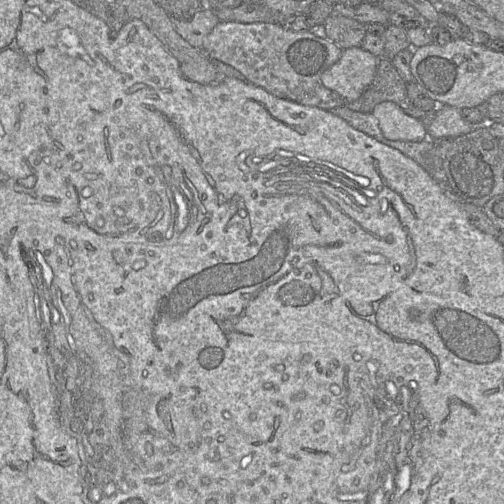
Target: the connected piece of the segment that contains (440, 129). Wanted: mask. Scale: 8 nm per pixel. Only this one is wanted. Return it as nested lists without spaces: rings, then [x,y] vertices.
[[[438,105],[434,115],[428,119],[427,132],[431,140],[443,140],[470,133],[482,125],[485,124],[466,121],[457,107]]]

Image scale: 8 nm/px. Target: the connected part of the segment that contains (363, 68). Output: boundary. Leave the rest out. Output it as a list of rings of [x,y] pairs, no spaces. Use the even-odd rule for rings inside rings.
[[[360,46],[343,49],[339,60],[322,73],[321,82],[326,88],[337,92],[345,102],[355,101],[371,84],[377,61],[378,57]]]

